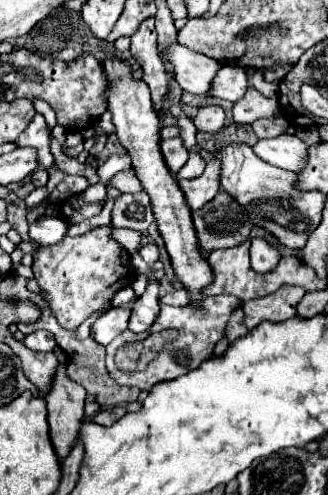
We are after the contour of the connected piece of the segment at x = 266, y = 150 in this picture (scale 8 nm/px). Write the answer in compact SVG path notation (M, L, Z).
M280 134L278 138L258 140L258 144L254 146L254 154L272 166L298 172L306 166L308 146L298 136L282 138Z

